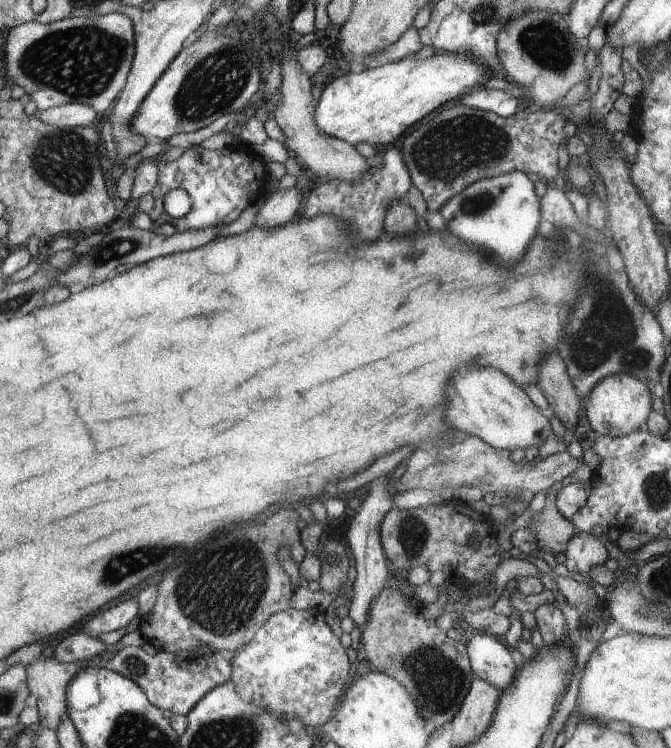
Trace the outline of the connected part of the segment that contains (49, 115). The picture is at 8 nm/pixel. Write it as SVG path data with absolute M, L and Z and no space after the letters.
M70 103L60 107L52 107L47 111L37 111L44 124L54 128L92 127L98 114L90 105Z

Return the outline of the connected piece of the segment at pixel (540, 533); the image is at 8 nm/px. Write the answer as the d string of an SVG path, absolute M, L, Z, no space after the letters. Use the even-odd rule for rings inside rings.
M554 492L547 494L544 511L539 514L534 512L532 522L527 524L536 533L539 546L544 551L550 551L553 555L565 554L568 541L577 533L571 520L564 518L558 512L555 503Z

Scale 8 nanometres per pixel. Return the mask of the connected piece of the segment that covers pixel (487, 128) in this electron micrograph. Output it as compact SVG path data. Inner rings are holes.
M459 103L454 108L435 112L426 124L420 124L402 142L401 155L408 167L414 186L422 192L428 210L439 210L453 196L459 194L477 180L522 171L540 178L554 178L558 174L558 148L566 144L566 124L569 116L558 110L519 110L512 116L501 117L493 112Z

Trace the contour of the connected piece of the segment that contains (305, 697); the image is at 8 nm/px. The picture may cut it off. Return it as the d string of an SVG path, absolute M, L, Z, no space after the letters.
M322 607L301 611L288 608L280 611L272 615L257 630L250 643L229 654L230 680L244 702L257 705L284 723L292 718L298 718L306 728L322 727L330 718L333 718L332 714L342 696L342 690L350 682L352 666L348 662L346 650L342 648L340 640L334 636L334 632L324 620L326 613L327 610Z

